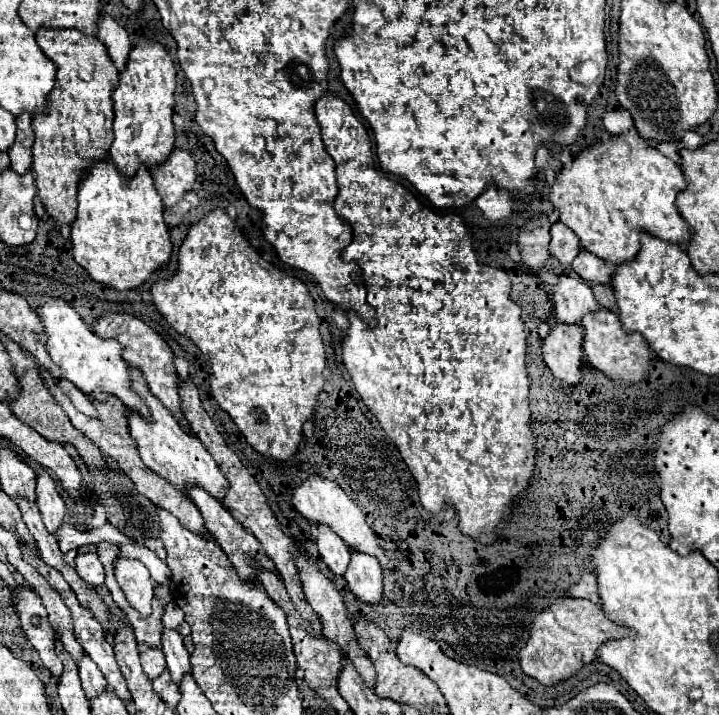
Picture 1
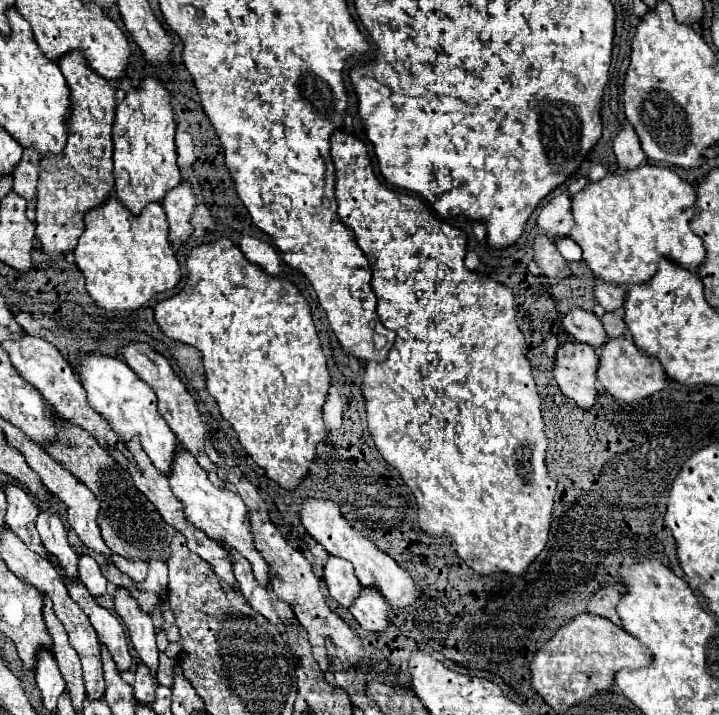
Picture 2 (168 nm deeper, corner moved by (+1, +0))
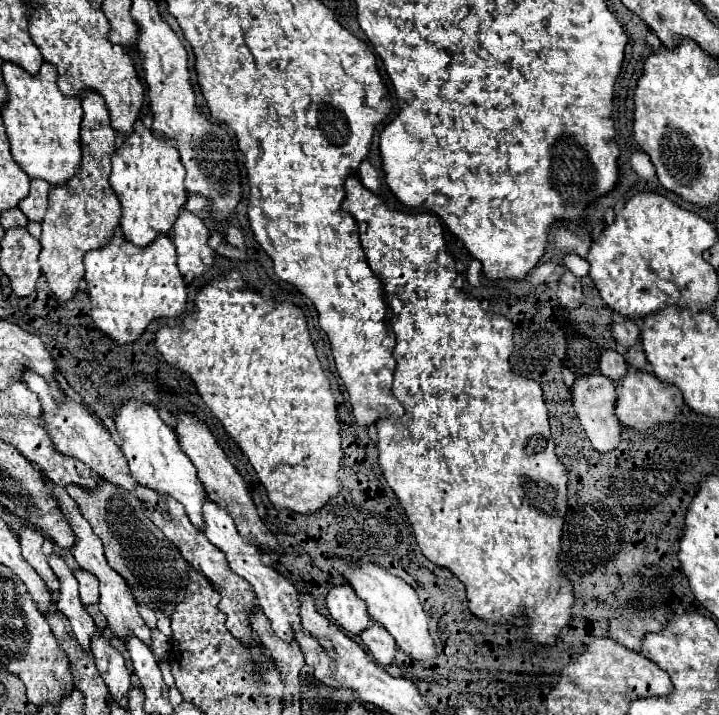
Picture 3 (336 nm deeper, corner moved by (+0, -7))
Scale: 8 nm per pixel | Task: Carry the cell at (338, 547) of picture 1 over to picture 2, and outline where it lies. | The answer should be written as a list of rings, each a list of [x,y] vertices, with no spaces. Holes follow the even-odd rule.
[[[329,556],[327,562],[325,562],[323,578],[327,582],[327,590],[329,590],[331,598],[337,600],[343,608],[349,610],[353,600],[361,592],[361,586],[357,582],[353,566],[349,566],[349,562],[345,562],[343,558]]]

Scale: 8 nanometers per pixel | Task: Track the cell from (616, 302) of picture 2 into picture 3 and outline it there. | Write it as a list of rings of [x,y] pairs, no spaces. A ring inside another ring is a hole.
[[[616,315],[614,321],[612,321],[612,335],[614,335],[614,339],[620,345],[630,347],[630,345],[638,343],[638,339],[640,339],[640,327],[636,325],[636,321],[630,321],[630,317]]]

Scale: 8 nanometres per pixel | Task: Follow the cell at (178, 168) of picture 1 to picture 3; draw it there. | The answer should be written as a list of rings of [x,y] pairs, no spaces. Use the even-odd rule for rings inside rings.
[[[182,209],[174,227],[172,239],[178,251],[178,269],[180,273],[192,281],[198,275],[204,275],[214,261],[214,251],[208,247],[208,227],[202,223],[200,217]]]

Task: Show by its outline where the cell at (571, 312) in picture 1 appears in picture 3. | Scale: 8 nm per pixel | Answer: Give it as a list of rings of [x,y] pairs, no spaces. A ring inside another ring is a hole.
[[[604,349],[602,355],[600,355],[600,365],[598,365],[598,369],[600,369],[600,373],[604,373],[606,377],[610,377],[612,381],[618,381],[620,377],[626,375],[628,365],[626,365],[624,357],[622,357],[618,351],[614,351],[614,349]]]

